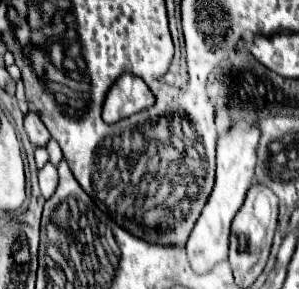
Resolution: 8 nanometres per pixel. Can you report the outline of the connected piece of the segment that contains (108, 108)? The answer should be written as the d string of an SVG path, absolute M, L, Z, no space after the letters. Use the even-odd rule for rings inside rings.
M123 75L115 79L115 83L109 87L109 93L105 95L101 117L105 123L117 123L133 113L139 113L155 103L153 93L143 83L143 79L137 79L133 75Z

